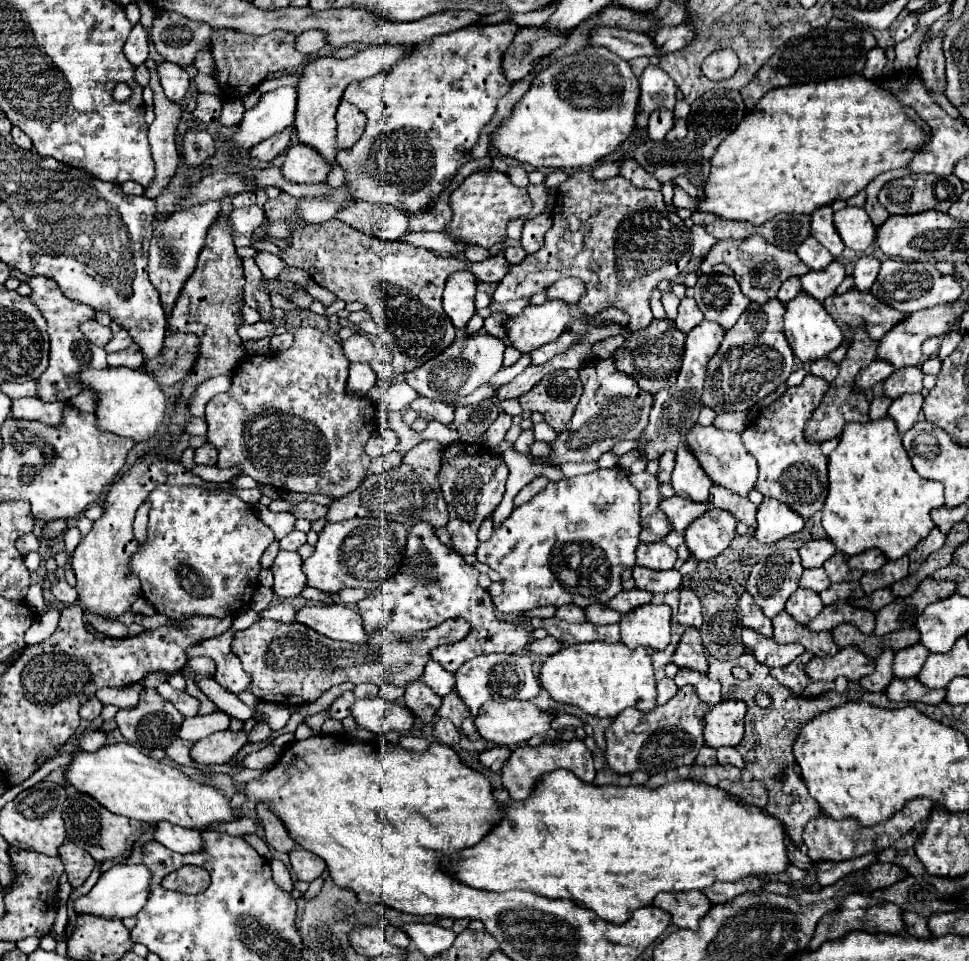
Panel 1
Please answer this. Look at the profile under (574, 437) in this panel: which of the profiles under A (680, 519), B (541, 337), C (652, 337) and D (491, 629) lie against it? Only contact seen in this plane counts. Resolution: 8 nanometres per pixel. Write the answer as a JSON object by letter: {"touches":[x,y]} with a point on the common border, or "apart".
{"A":"apart","B":"apart","C":{"touches":[632,377]},"D":"apart"}

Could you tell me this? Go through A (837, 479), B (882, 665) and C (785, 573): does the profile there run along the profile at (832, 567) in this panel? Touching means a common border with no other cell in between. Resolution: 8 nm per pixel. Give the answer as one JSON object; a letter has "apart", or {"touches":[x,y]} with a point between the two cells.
{"A":{"touches":[842,553]},"B":"apart","C":"apart"}

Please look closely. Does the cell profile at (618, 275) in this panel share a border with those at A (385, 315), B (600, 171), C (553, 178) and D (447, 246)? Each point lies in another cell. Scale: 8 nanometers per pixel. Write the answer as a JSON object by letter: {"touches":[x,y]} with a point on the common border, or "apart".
{"A":{"touches":[503,276]},"B":{"touches":[600,179]},"C":{"touches":[564,181]},"D":"apart"}

